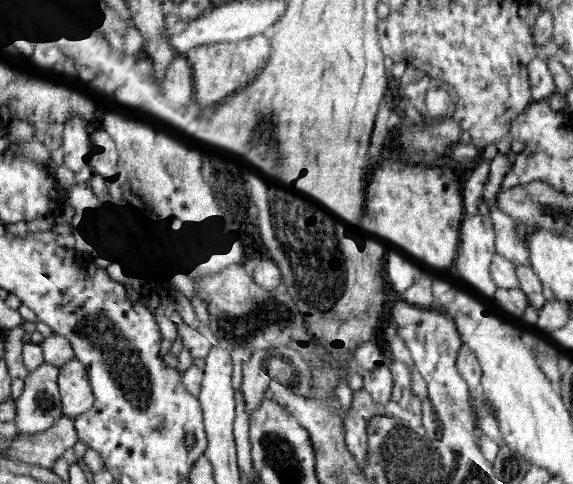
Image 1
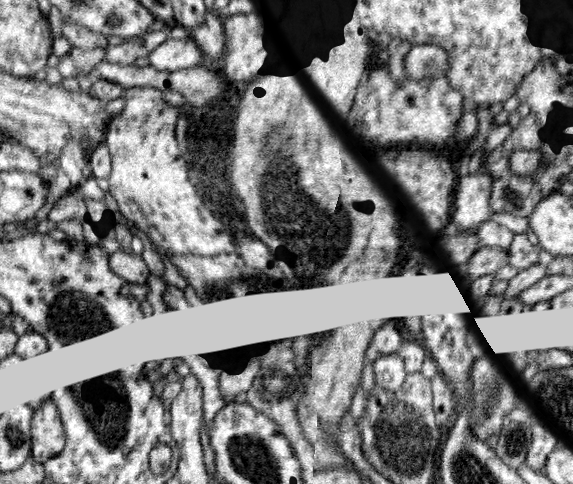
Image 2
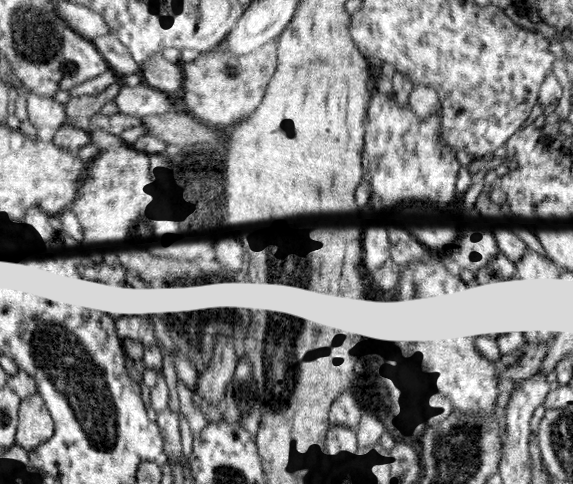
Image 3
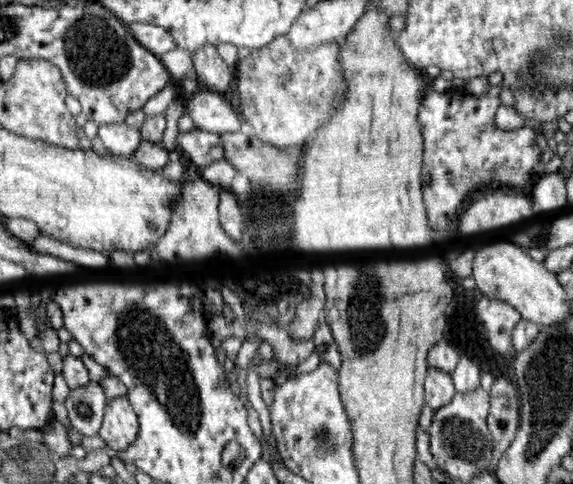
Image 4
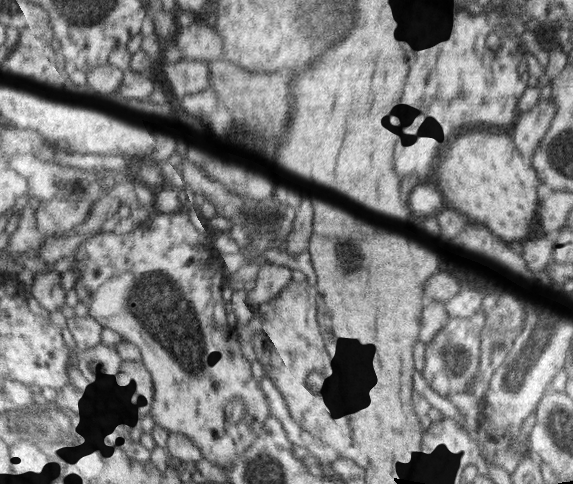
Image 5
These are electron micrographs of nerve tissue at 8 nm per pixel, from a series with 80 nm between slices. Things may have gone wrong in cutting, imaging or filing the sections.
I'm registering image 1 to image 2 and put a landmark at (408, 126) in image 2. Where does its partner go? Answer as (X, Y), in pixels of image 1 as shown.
(421, 153)

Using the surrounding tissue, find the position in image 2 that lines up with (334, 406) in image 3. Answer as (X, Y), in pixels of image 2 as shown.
(381, 343)

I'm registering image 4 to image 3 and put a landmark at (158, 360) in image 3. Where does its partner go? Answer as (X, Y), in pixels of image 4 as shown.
(237, 333)

